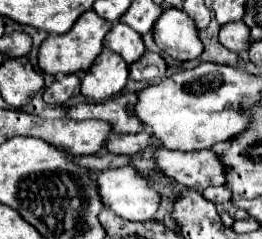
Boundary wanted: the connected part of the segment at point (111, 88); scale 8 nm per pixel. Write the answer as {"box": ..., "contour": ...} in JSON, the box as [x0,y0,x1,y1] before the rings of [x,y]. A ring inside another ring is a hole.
{"box":[82,48,128,102],"contour":[[[104,48],[82,78],[82,94],[94,102],[106,102],[120,94],[128,82],[128,64],[116,52]]]}

